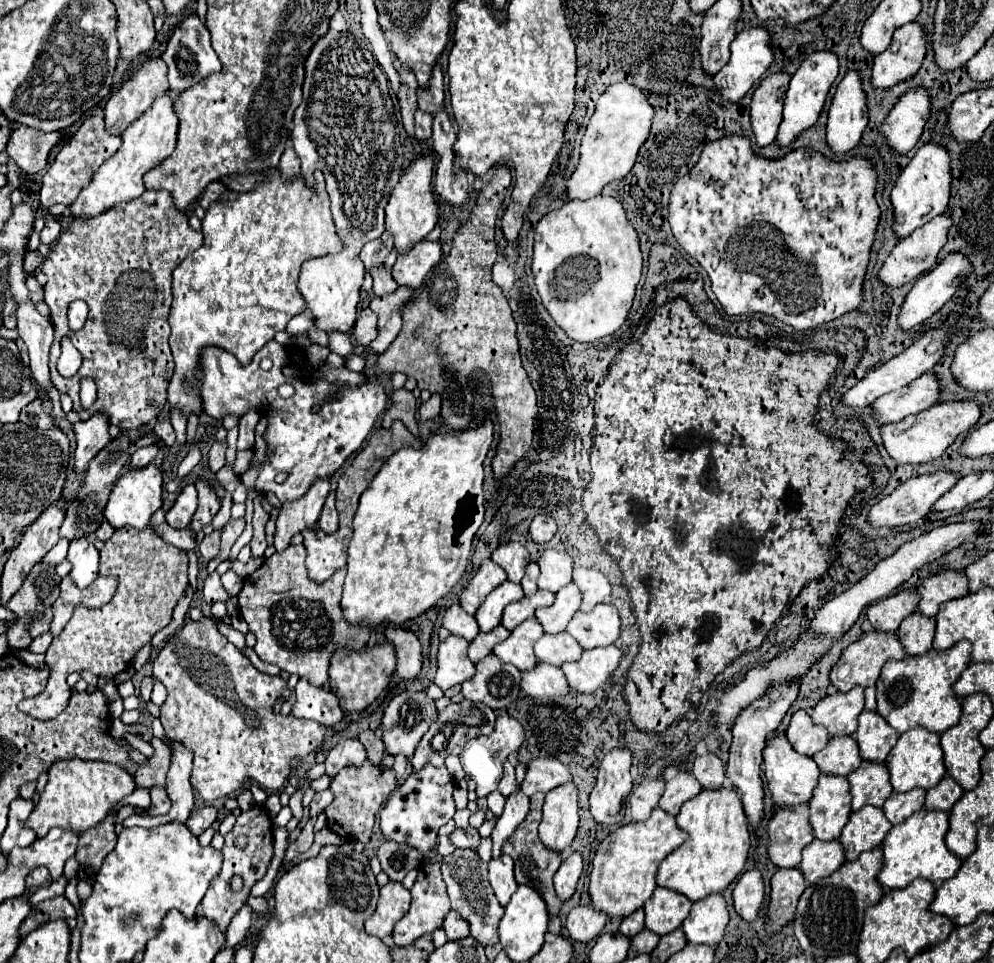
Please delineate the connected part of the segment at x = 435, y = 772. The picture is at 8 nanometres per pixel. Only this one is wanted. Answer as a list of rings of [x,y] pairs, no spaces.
[[[426,764],[420,772],[414,772],[406,778],[406,782],[394,790],[394,794],[388,798],[386,806],[380,810],[380,830],[388,840],[408,844],[410,848],[418,850],[424,856],[434,854],[438,828],[444,826],[454,816],[454,780],[450,778],[448,770],[434,768],[432,764]]]

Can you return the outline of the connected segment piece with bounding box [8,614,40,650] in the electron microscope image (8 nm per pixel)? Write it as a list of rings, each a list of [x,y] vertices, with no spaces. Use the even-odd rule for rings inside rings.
[[[32,614],[32,618],[24,618],[24,622],[18,622],[12,630],[8,630],[8,644],[10,644],[10,648],[20,650],[20,648],[28,648],[28,646],[30,646],[32,638],[30,638],[26,626],[28,626],[30,620],[34,620],[34,618],[38,618],[38,616],[40,616],[40,614]]]

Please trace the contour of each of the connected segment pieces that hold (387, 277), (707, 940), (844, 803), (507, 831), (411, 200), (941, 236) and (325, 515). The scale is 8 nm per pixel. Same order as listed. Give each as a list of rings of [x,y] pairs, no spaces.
[[[378,268],[378,270],[370,270],[370,274],[374,278],[374,294],[376,296],[392,294],[398,288],[398,284],[394,282],[394,278],[392,278],[392,274],[388,270]]]
[[[720,892],[710,894],[700,902],[694,902],[690,916],[682,922],[682,930],[688,942],[718,946],[730,920],[726,908],[728,904]]]
[[[822,772],[810,800],[810,822],[818,840],[834,840],[840,836],[852,812],[850,802],[852,798],[846,776]]]
[[[518,790],[506,798],[506,808],[504,808],[502,816],[498,818],[494,830],[492,830],[492,840],[494,840],[492,856],[494,858],[502,856],[502,846],[516,832],[520,822],[526,820],[528,812],[530,812],[530,798],[524,792]]]
[[[418,158],[410,164],[410,168],[402,174],[400,182],[390,194],[388,206],[386,206],[386,230],[382,236],[394,238],[394,248],[398,254],[408,254],[412,246],[426,238],[428,232],[438,222],[438,204],[432,194],[432,174],[434,174],[434,162],[432,158]]]
[[[948,212],[932,218],[930,222],[926,222],[924,226],[916,228],[910,236],[906,236],[904,240],[900,240],[896,244],[896,248],[890,252],[890,256],[886,258],[884,266],[880,268],[878,276],[882,278],[884,284],[888,286],[902,286],[906,282],[910,282],[912,278],[918,278],[920,274],[928,272],[934,264],[936,264],[936,258],[938,258],[938,252],[944,248],[946,244],[946,236],[948,236],[948,230],[952,226],[952,218]]]
[[[332,488],[328,498],[326,498],[326,504],[324,504],[324,510],[320,514],[320,530],[324,530],[326,534],[334,534],[338,530],[338,510],[336,510],[336,498],[334,498],[336,490]]]

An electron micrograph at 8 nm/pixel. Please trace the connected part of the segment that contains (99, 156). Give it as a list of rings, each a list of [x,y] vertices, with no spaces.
[[[98,108],[96,112],[92,110],[84,120],[82,126],[78,128],[78,132],[64,142],[64,146],[60,148],[56,160],[52,162],[52,166],[48,168],[48,172],[42,178],[42,188],[40,188],[40,200],[44,208],[50,208],[54,204],[64,204],[70,206],[76,196],[80,194],[80,190],[84,186],[88,186],[94,178],[94,172],[110,158],[116,154],[116,150],[120,148],[122,140],[120,136],[112,136],[104,130],[104,112],[102,108]]]

